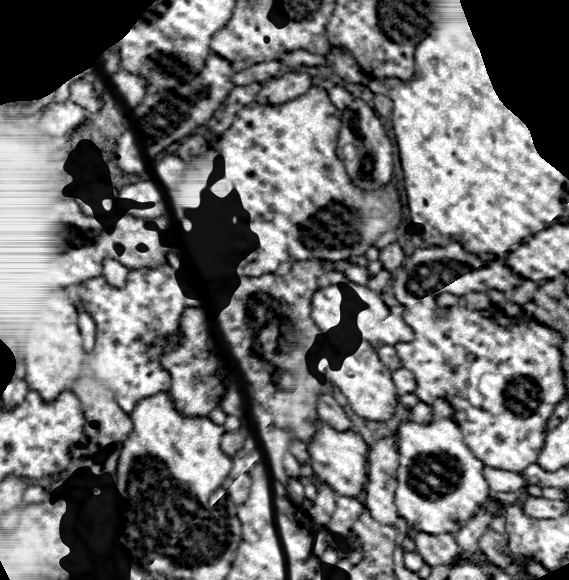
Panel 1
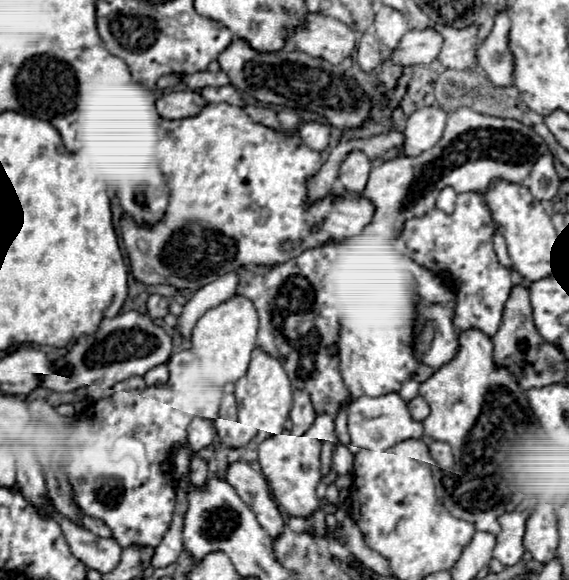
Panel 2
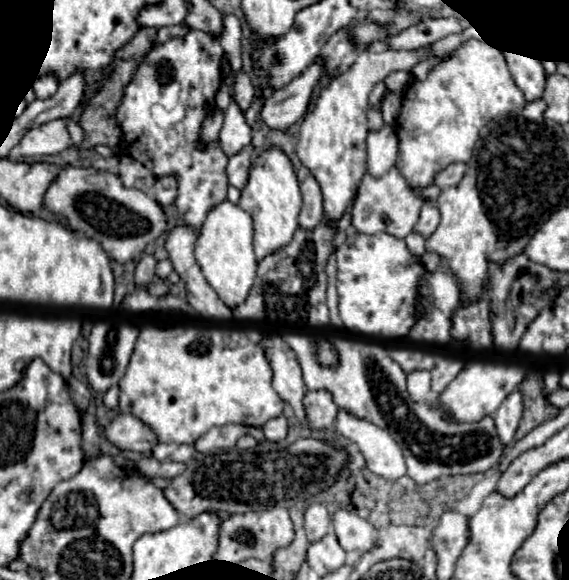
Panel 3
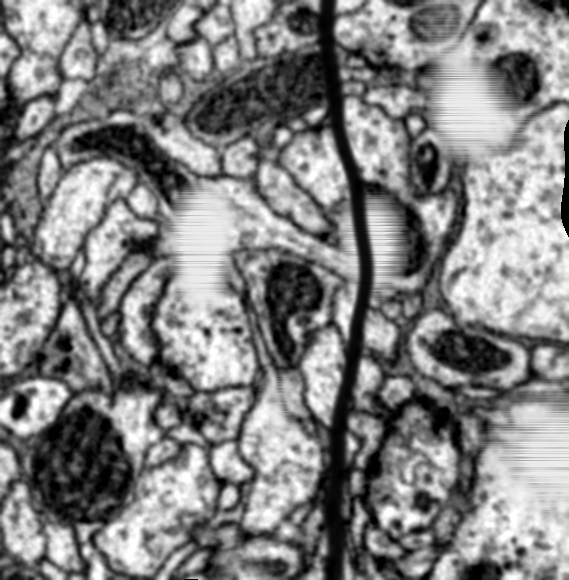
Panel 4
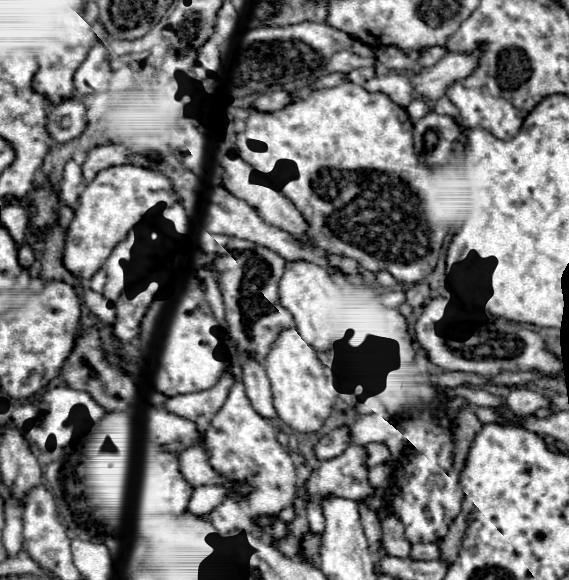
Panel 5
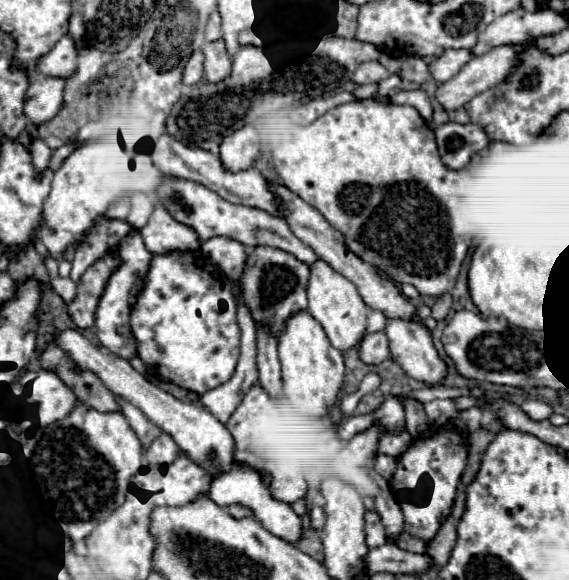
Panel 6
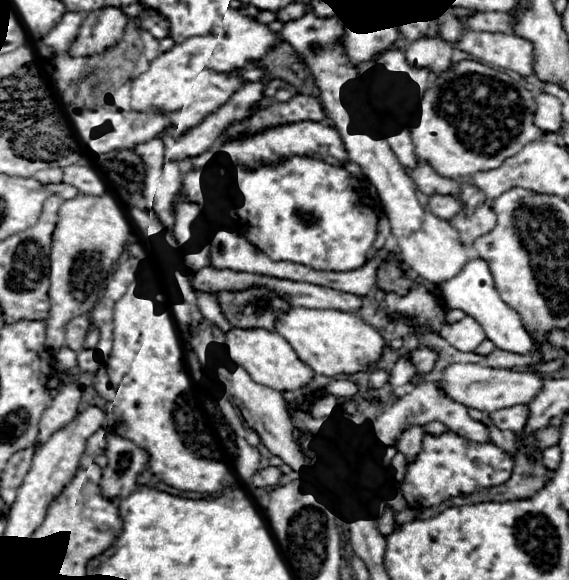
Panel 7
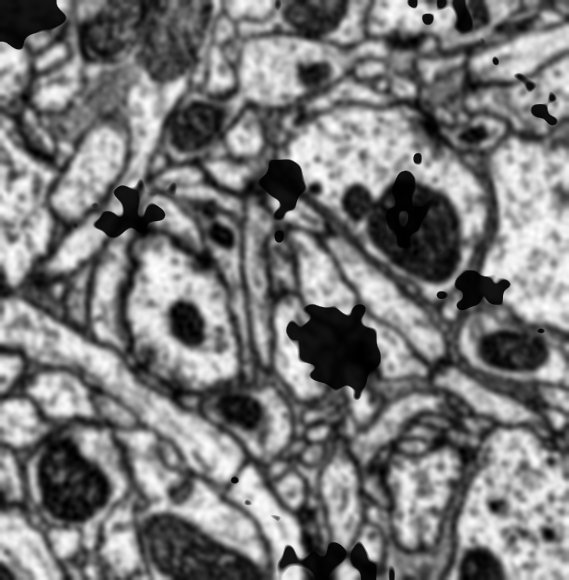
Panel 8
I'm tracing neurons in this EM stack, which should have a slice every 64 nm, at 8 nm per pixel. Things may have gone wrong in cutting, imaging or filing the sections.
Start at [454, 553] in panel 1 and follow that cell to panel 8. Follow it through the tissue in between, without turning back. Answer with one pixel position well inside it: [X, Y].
[536, 523]

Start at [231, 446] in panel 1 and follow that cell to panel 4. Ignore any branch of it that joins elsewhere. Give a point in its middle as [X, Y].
[168, 419]

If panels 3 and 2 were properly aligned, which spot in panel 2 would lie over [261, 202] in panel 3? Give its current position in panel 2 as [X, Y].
[255, 391]

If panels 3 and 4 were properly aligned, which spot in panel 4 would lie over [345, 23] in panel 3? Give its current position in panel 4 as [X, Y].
[295, 568]

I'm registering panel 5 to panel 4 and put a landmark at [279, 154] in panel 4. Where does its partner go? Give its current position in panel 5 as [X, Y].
[233, 140]

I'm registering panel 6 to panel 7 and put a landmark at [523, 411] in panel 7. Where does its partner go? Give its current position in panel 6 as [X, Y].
[363, 550]

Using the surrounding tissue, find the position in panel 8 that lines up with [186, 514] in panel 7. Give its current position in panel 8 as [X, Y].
[508, 205]

